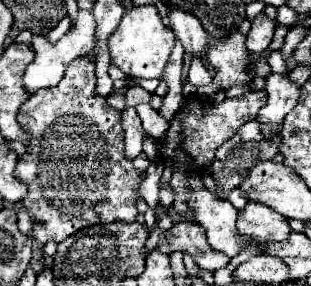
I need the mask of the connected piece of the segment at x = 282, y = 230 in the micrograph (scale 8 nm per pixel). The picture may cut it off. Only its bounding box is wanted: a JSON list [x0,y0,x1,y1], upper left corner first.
[237,202,291,242]

